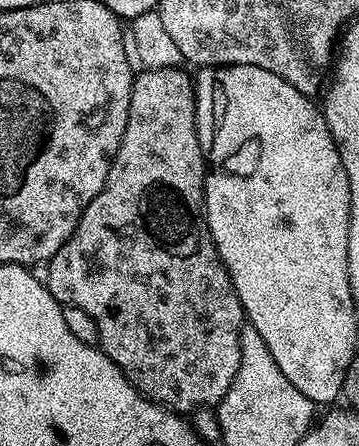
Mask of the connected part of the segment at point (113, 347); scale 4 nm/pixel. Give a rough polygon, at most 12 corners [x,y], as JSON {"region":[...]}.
{"region":[[133,76],[61,306],[173,413],[219,405],[246,318],[204,218],[196,87]]}

